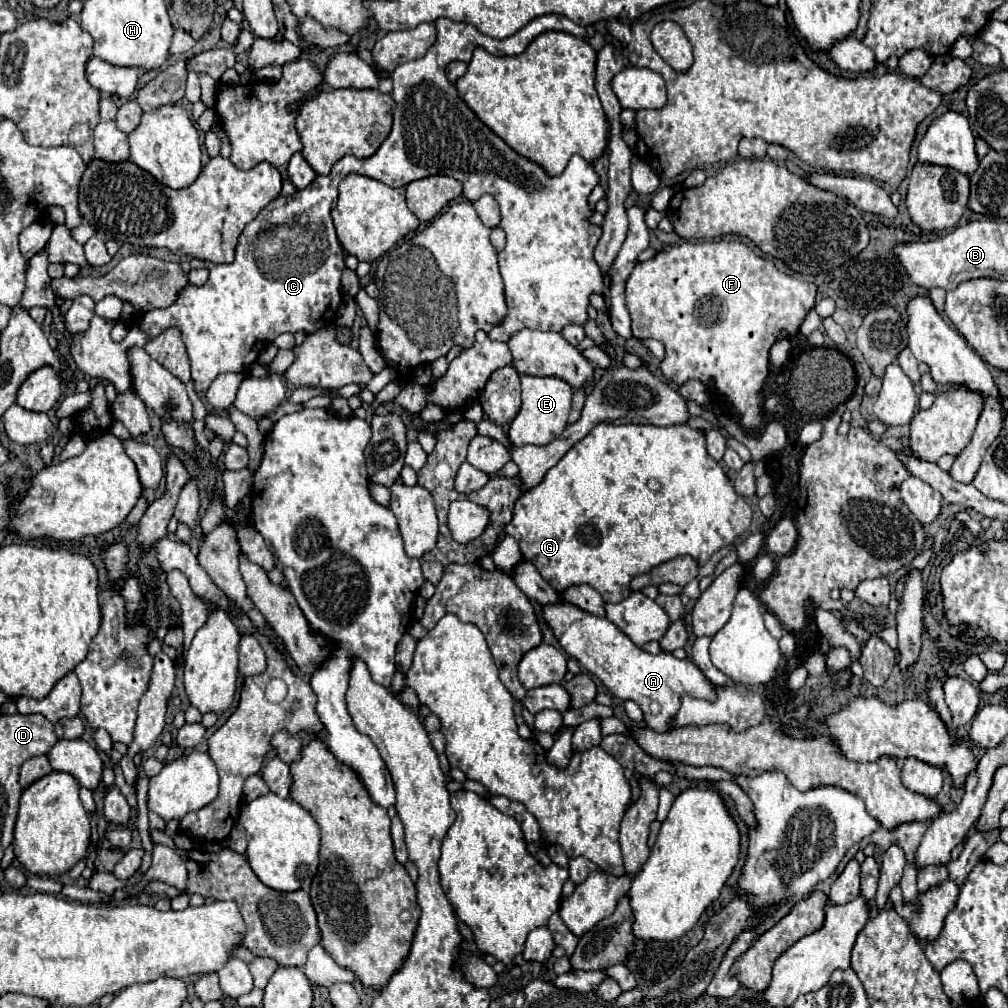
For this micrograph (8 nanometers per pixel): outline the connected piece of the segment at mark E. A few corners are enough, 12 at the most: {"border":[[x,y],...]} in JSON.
{"border":[[521,377],[513,445],[547,445],[567,425],[573,387]]}

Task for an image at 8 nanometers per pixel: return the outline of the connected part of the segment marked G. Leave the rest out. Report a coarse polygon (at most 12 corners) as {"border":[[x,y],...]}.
{"border":[[599,423],[505,533],[607,603],[751,525],[689,425]]}

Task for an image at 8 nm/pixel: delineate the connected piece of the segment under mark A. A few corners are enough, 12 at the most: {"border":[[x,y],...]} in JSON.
{"border":[[543,607],[565,653],[669,729],[681,695],[713,699],[691,659],[645,653],[605,617]]}

